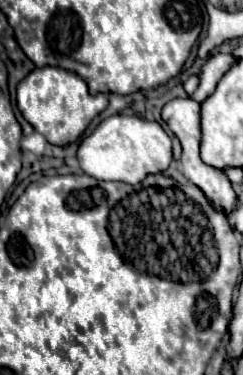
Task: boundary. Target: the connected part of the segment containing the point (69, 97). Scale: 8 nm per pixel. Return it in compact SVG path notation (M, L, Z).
M59 67L33 69L17 87L17 107L23 117L41 133L49 143L67 147L75 143L87 129L87 125L107 107L105 95L89 95L87 83Z

